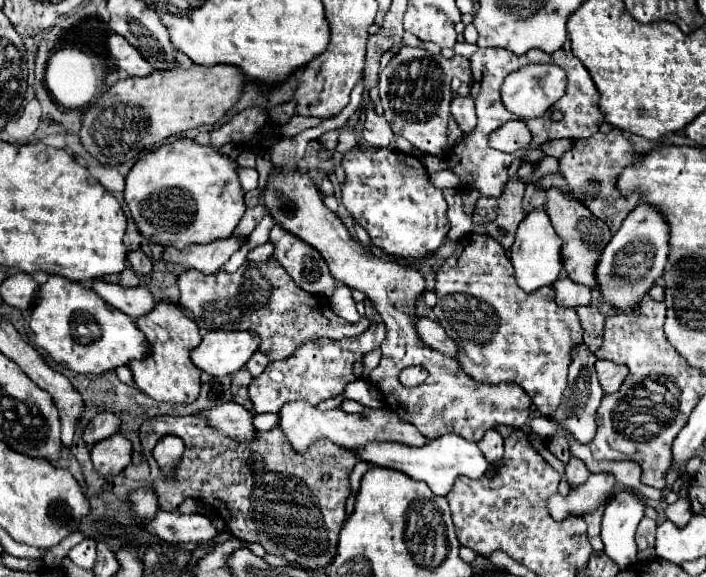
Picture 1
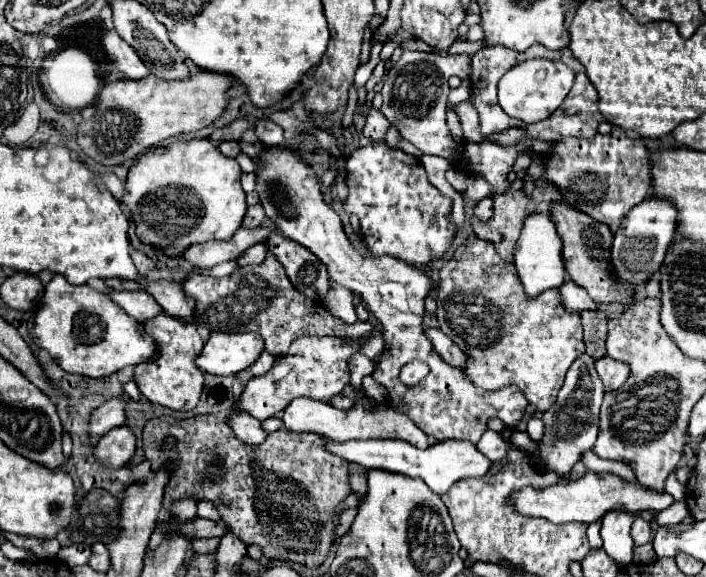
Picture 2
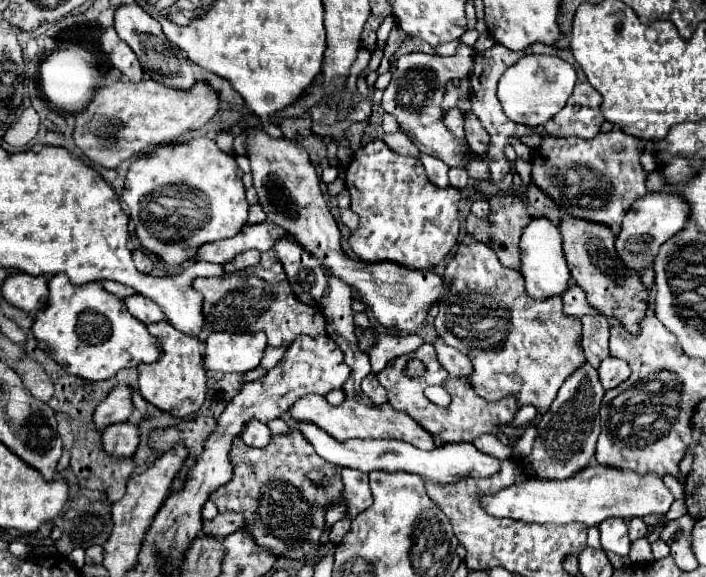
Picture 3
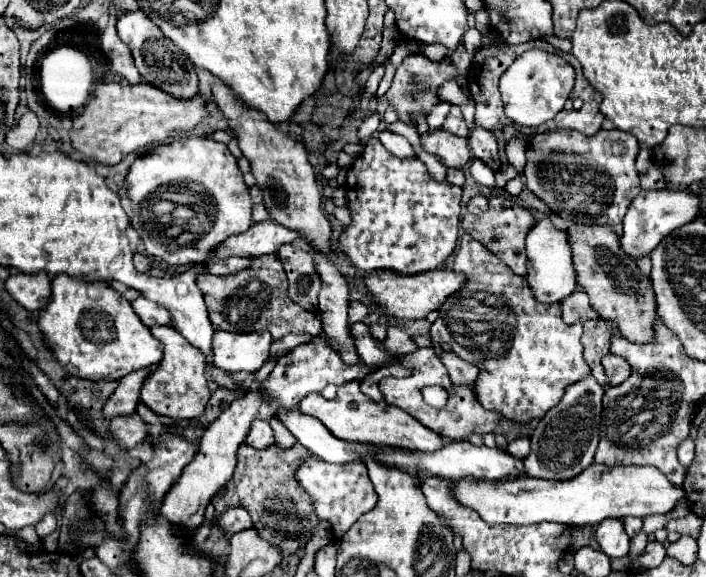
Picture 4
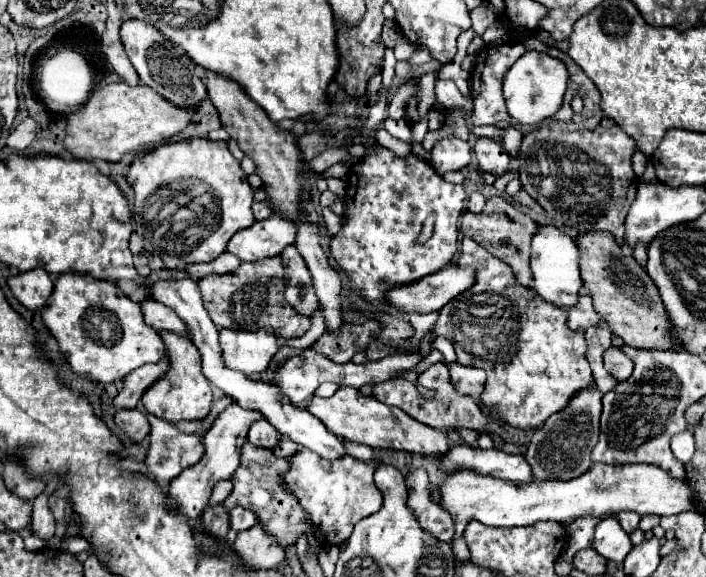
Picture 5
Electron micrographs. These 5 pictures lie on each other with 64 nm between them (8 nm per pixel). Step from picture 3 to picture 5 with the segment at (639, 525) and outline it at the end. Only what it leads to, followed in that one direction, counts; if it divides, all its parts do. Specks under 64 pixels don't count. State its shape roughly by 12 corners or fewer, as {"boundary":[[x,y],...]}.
{"boundary":[[620,512],[622,528],[632,534],[638,528],[640,516],[634,512]]}

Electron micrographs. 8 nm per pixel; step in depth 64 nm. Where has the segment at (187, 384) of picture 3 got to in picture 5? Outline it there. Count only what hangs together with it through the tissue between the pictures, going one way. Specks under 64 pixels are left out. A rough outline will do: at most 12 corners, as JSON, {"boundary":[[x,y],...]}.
{"boundary":[[160,330],[168,372],[142,396],[168,422],[202,420],[212,386],[188,336]]}

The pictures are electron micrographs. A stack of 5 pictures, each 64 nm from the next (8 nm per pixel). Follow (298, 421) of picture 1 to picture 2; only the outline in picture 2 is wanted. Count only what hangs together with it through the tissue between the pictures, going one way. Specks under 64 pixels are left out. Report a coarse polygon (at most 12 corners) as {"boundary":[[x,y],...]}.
{"boundary":[[292,400],[282,422],[294,434],[334,442],[432,440],[390,406],[356,404],[350,412],[322,400]]}

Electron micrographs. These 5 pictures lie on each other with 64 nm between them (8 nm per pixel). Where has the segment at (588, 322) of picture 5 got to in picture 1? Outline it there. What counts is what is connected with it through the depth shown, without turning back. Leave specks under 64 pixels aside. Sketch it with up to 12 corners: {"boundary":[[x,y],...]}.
{"boundary":[[570,278],[554,282],[556,302],[566,308],[592,302],[592,290]]}

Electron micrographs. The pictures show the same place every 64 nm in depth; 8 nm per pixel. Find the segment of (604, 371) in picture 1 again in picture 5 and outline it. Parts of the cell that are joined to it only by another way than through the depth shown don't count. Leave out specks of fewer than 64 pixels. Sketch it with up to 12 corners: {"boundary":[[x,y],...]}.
{"boundary":[[616,346],[604,354],[604,368],[618,380],[632,376],[634,364]]}

